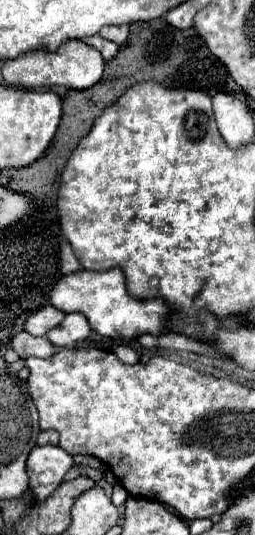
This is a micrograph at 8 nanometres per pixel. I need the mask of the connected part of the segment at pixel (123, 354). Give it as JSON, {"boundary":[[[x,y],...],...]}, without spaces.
{"boundary":[[[128,344],[114,346],[112,352],[124,363],[135,364],[139,362],[139,353],[132,349]]]}

